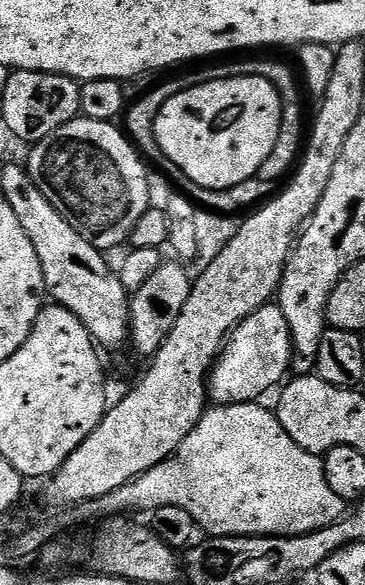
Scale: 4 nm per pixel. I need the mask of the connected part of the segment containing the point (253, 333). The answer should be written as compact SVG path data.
M278 303L264 304L249 318L245 318L227 337L223 351L220 352L215 367L209 377L209 396L216 405L249 404L258 401L259 396L266 394L270 388L278 389L284 383L289 369L293 364L293 349L291 347L291 331L289 322L285 322L285 314L281 314Z

